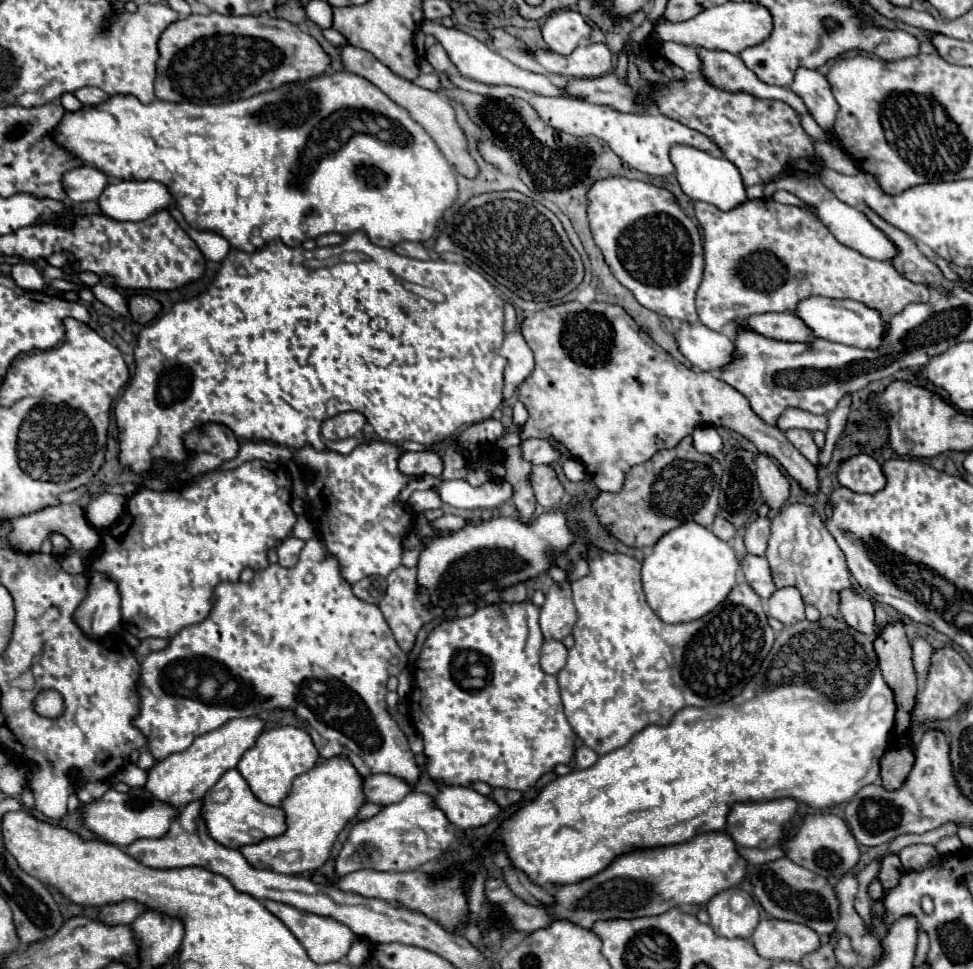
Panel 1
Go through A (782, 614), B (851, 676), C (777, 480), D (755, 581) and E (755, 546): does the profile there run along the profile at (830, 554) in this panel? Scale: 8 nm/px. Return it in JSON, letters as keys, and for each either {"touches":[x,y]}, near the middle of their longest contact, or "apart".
{"A":{"touches":[798,590]},"B":{"touches":[831,615]},"C":{"touches":[778,513]},"D":{"touches":[770,571]},"E":{"touches":[768,537]}}

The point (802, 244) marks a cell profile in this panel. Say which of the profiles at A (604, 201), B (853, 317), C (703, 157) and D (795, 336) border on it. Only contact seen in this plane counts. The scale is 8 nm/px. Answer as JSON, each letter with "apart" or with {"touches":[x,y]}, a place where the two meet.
{"A":{"touches":[703,270]},"B":{"touches":[844,298]},"C":{"touches":[719,208]},"D":{"touches":[769,312]}}

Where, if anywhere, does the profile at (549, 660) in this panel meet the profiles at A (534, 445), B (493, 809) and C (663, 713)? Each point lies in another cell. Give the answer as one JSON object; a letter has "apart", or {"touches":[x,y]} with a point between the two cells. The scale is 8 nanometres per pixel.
{"A":"apart","B":"apart","C":{"touches":[565,664]}}

